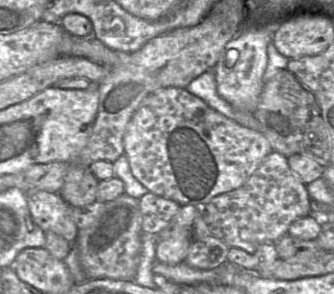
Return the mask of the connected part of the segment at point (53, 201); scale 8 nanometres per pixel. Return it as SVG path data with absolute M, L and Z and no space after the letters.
M28 191L27 203L33 221L45 232L54 232L72 245L78 236L78 227L69 213L69 204L59 193Z

